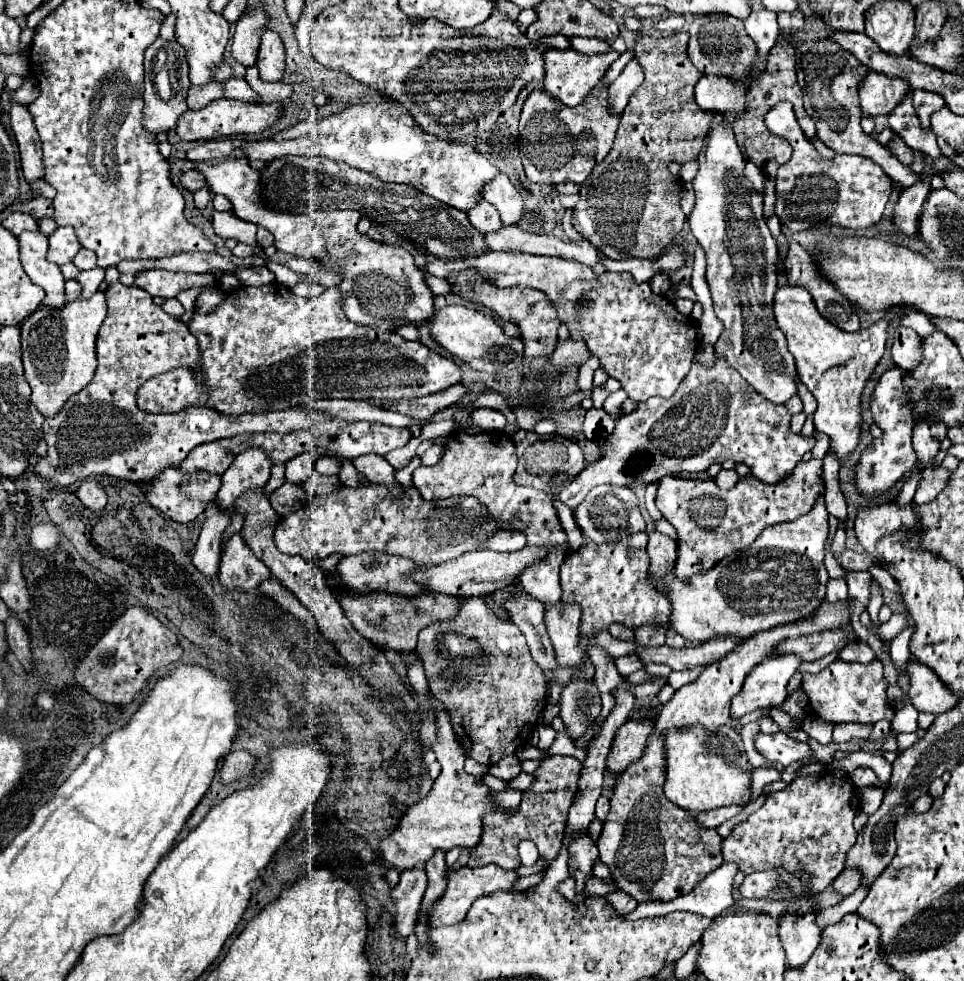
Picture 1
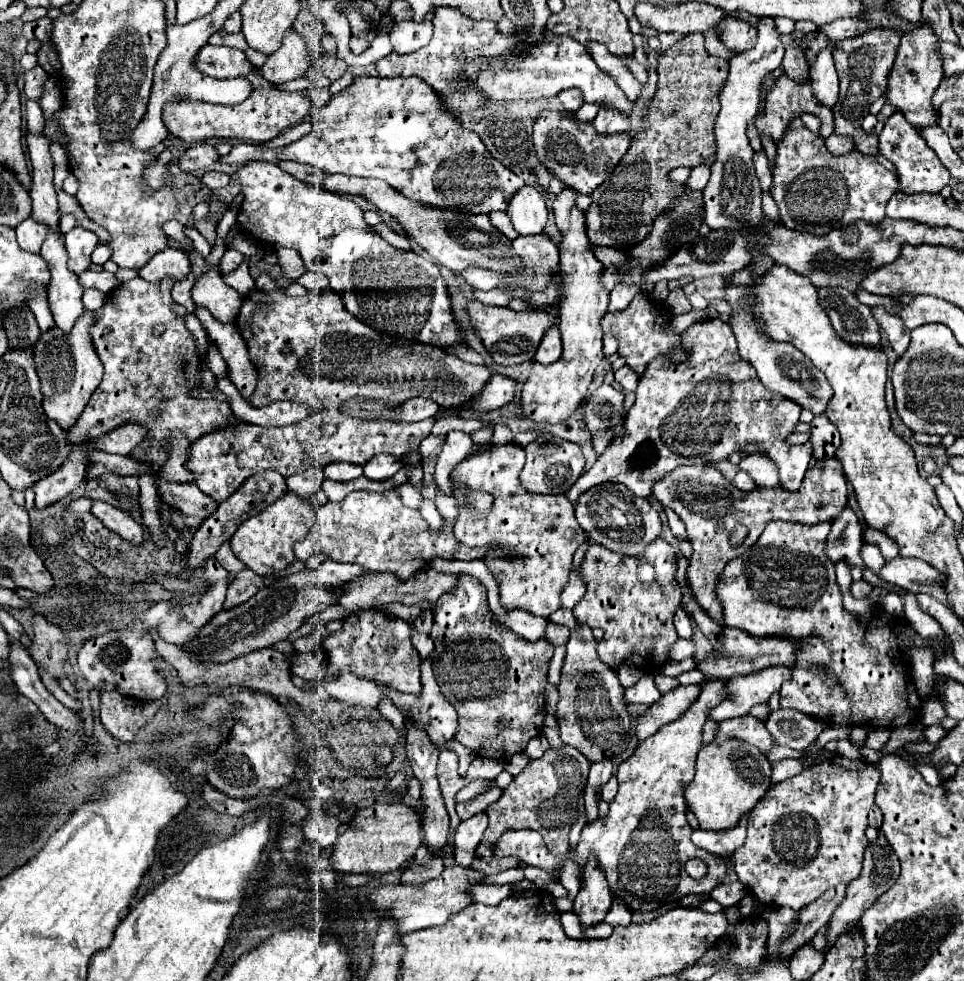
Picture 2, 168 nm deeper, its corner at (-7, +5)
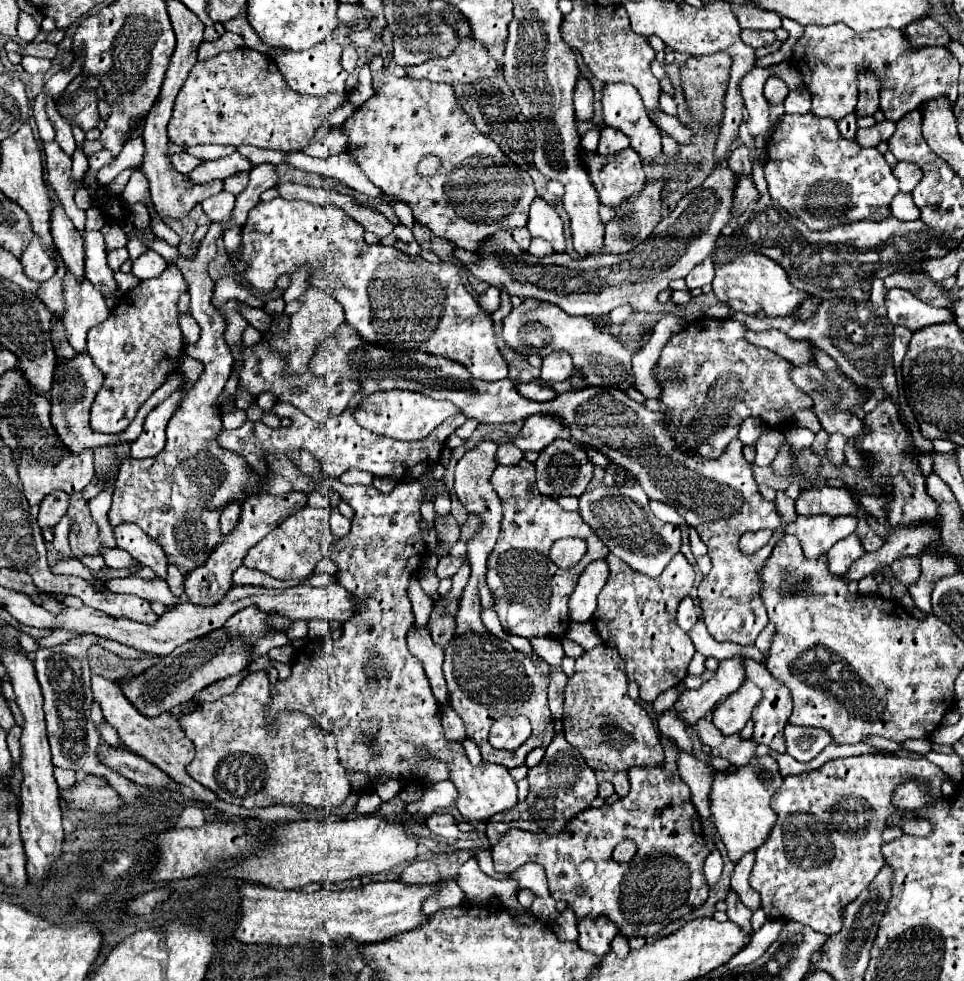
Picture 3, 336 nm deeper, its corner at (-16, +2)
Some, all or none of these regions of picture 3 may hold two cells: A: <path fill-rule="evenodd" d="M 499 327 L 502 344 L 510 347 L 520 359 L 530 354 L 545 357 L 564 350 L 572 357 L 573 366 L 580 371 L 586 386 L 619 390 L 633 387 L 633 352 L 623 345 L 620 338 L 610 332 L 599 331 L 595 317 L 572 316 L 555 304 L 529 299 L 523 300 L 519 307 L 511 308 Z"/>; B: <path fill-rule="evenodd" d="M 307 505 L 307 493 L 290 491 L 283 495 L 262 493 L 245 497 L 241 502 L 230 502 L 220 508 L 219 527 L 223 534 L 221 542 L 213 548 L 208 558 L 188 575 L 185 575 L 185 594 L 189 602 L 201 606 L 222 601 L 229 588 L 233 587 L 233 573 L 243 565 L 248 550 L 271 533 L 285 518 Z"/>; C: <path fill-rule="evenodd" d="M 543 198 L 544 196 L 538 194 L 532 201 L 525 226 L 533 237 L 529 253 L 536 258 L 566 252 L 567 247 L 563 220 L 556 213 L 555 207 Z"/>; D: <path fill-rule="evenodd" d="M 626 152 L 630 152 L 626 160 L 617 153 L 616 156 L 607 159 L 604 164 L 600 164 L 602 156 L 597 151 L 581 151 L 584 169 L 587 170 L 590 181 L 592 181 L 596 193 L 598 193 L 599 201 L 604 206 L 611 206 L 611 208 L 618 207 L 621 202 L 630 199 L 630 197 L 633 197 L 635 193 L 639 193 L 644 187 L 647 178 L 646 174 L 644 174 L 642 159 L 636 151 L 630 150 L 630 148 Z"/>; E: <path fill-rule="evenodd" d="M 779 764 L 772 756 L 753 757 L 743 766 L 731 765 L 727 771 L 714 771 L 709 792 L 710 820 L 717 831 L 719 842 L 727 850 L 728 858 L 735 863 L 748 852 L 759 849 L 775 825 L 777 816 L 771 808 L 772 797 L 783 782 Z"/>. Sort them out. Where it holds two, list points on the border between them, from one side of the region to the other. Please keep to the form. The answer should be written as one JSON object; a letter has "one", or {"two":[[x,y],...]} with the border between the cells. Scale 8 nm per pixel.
{"A":"one","B":{"two":[[240,502],[239,516],[236,523],[223,535]]},"C":{"two":[[533,237],[539,236],[545,239],[555,252]]},"D":"one","E":"one"}

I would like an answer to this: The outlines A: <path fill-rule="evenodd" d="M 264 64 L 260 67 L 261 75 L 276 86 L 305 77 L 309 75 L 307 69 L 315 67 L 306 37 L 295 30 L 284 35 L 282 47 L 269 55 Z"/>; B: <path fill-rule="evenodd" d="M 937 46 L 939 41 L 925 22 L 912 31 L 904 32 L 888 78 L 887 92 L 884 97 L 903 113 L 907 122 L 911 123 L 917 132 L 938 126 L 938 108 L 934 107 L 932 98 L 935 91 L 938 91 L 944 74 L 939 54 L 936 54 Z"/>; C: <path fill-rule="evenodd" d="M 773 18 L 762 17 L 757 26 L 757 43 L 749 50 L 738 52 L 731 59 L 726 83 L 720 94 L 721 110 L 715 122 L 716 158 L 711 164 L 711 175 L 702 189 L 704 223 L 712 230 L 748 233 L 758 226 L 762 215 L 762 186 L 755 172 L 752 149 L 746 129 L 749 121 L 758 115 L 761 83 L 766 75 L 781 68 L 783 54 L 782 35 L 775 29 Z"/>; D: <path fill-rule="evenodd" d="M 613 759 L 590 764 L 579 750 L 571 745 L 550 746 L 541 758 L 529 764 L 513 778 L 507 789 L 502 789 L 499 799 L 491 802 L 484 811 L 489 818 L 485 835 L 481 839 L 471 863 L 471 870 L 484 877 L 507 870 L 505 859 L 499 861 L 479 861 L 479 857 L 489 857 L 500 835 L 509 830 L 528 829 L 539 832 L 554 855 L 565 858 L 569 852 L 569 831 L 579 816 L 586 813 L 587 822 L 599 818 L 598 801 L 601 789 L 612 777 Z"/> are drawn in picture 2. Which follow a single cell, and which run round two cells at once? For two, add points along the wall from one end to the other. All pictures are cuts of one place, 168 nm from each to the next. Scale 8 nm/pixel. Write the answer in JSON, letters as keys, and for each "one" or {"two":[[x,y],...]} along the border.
{"A":"one","B":"one","C":"one","D":{"two":[[590,764],[583,791],[584,811]]}}

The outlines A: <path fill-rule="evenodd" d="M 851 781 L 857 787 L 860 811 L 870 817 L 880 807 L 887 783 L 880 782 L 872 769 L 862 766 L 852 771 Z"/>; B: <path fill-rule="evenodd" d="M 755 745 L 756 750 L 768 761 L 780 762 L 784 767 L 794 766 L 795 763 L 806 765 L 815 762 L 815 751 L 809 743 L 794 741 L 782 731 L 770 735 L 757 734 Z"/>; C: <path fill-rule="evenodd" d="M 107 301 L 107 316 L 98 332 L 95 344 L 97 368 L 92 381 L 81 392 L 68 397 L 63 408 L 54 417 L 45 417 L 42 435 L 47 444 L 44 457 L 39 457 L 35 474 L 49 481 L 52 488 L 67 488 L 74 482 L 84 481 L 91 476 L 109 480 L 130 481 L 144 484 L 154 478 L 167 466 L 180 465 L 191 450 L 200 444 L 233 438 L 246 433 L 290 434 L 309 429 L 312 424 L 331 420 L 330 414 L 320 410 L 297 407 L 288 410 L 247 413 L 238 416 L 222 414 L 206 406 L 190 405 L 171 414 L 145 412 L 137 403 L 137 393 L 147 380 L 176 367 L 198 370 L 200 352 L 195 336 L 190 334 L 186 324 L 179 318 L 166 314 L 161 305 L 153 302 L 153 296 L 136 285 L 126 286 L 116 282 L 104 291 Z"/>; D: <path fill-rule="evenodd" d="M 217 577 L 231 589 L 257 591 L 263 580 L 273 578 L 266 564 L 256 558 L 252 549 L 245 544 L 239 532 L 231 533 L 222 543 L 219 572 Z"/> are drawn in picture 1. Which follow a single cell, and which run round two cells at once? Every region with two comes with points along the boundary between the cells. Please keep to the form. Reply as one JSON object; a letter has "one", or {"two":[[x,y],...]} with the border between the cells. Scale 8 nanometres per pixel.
{"A":{"two":[[857,789],[865,785],[878,785],[883,790]]},"B":"one","C":"one","D":"one"}

